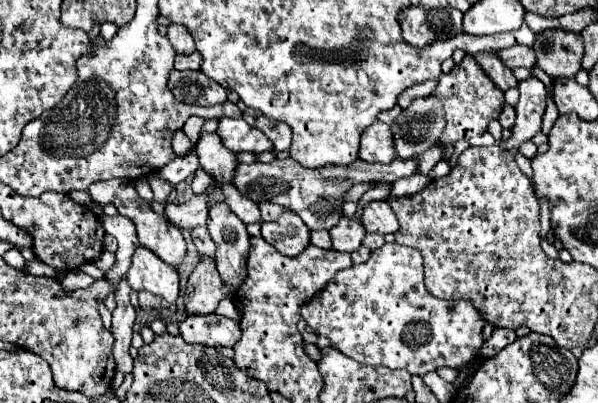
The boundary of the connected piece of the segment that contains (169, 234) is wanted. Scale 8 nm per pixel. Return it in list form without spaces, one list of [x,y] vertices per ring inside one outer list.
[[[116,178],[116,180],[108,180],[108,182],[96,182],[88,188],[88,194],[92,196],[94,202],[98,202],[102,206],[104,204],[116,204],[116,208],[122,216],[128,216],[130,220],[134,220],[136,230],[138,230],[138,240],[144,248],[152,250],[160,260],[164,260],[172,268],[180,266],[180,262],[186,256],[186,240],[184,240],[182,232],[176,230],[176,226],[168,226],[168,222],[164,222],[164,216],[158,216],[152,212],[150,202],[142,200],[136,194],[134,182],[124,182],[124,178]]]

